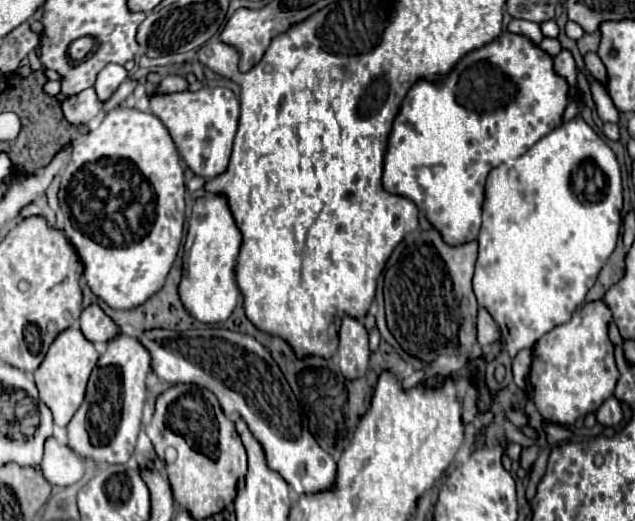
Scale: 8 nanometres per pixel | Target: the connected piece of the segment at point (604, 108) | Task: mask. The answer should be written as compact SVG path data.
M585 72L585 74L587 74L587 78L589 78L589 82L591 82L591 94L593 94L593 100L595 100L599 118L601 118L603 122L616 123L619 120L619 111L613 104L613 100L609 98L607 92L599 90L601 84L599 84L589 72Z

